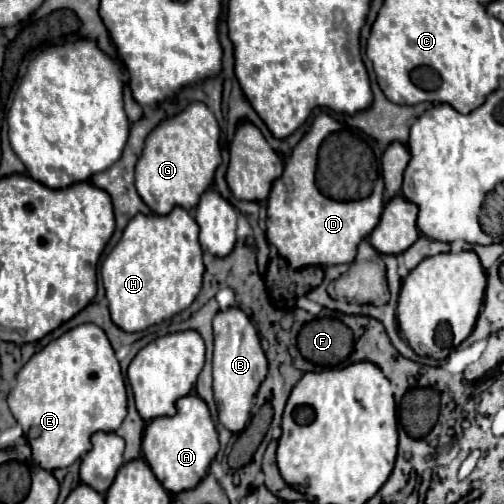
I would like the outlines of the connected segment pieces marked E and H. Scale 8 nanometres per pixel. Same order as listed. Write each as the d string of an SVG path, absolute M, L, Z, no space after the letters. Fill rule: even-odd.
M79 324L61 338L49 342L19 370L17 384L9 392L7 404L17 424L23 428L29 446L33 448L33 460L43 470L71 466L91 450L91 434L99 430L115 432L127 416L127 388L107 334L97 324Z
M175 208L167 216L139 214L127 224L119 244L101 266L111 320L121 330L145 330L185 310L197 298L205 272L197 236L199 226L185 208Z

